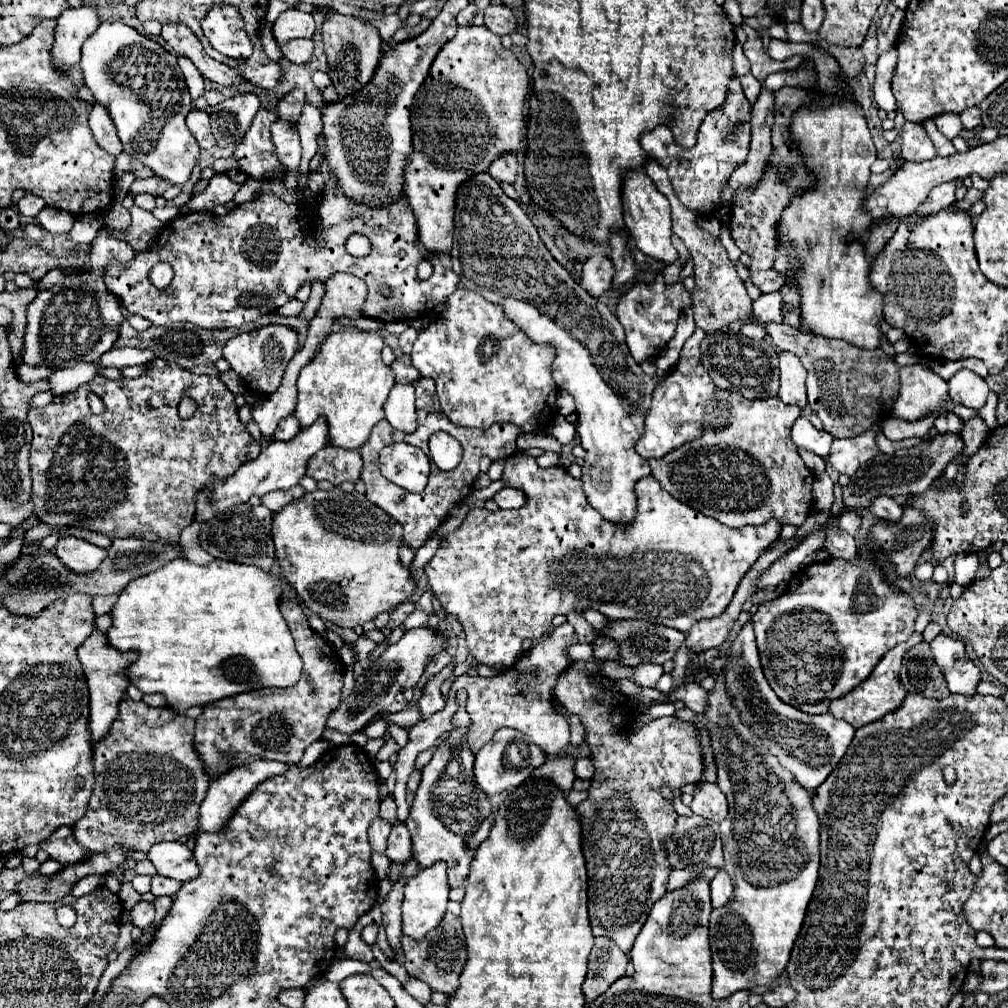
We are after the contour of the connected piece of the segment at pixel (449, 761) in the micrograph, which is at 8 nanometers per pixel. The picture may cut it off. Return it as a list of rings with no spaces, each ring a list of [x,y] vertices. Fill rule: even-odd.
[[[460,708],[453,717],[455,730],[445,742],[437,746],[431,762],[423,768],[423,780],[415,792],[409,822],[405,826],[411,834],[411,850],[415,862],[425,868],[443,860],[447,866],[448,883],[451,888],[463,886],[469,874],[473,852],[467,848],[467,838],[479,828],[479,824],[491,816],[491,802],[487,794],[477,786],[473,776],[475,754],[467,748],[465,728],[469,715]]]

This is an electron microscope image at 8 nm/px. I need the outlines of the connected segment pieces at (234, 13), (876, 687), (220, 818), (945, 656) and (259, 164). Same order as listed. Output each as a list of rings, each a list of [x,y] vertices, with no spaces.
[[[215,4],[201,20],[201,28],[211,46],[229,58],[247,60],[253,53],[243,16],[231,4]]]
[[[914,632],[914,634],[907,640],[897,644],[897,648],[889,650],[881,662],[875,666],[875,670],[869,674],[869,678],[865,682],[861,682],[857,688],[853,688],[849,694],[841,696],[841,698],[835,698],[831,700],[831,708],[829,712],[835,716],[835,718],[841,718],[841,720],[847,720],[853,728],[861,728],[865,724],[871,724],[875,720],[881,720],[885,714],[889,714],[891,710],[895,710],[903,698],[905,698],[905,686],[901,684],[899,680],[899,668],[901,668],[901,658],[905,654],[905,650],[910,650],[915,644],[922,641],[922,634]]]
[[[255,760],[251,764],[245,766],[233,766],[231,770],[223,772],[223,776],[217,776],[209,782],[209,790],[207,790],[207,798],[201,804],[201,818],[199,818],[199,830],[217,830],[219,824],[225,824],[229,820],[229,816],[233,816],[235,808],[243,802],[243,798],[249,796],[249,792],[261,784],[263,780],[281,774],[283,770],[287,770],[287,764],[277,764],[277,762],[269,762],[269,760]]]
[[[937,636],[931,642],[931,652],[943,670],[949,690],[953,694],[975,696],[977,684],[981,682],[981,670],[973,664],[973,660],[965,652],[965,642],[955,640],[951,636]]]
[[[259,110],[243,142],[233,154],[233,158],[239,160],[239,168],[253,178],[261,178],[261,174],[279,174],[281,162],[273,156],[271,142],[271,124],[275,120],[277,114],[269,110]]]

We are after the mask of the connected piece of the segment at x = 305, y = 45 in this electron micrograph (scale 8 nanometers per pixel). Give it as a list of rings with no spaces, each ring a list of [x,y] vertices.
[[[289,40],[289,44],[279,46],[283,56],[295,64],[305,64],[313,56],[313,42],[311,40]]]

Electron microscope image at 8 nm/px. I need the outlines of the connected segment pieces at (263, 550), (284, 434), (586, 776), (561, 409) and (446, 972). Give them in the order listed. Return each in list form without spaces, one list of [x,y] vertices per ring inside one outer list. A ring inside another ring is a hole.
[[[249,502],[237,504],[229,508],[229,512],[223,512],[221,516],[215,516],[213,520],[205,522],[199,532],[199,546],[209,552],[213,558],[219,560],[231,560],[239,564],[255,564],[263,570],[271,570],[275,560],[275,546],[271,538],[271,524],[273,524],[273,512],[265,506],[251,506]]]
[[[289,414],[289,416],[285,416],[285,418],[281,420],[281,424],[277,426],[277,430],[275,430],[275,440],[281,440],[281,442],[291,440],[293,436],[297,436],[297,432],[299,432],[299,422],[297,422],[297,418],[295,418],[293,414]]]
[[[587,758],[587,760],[579,760],[575,764],[575,776],[577,778],[583,778],[583,780],[591,780],[595,774],[595,768],[593,768],[593,762]]]
[[[559,390],[559,394],[557,394],[557,412],[563,414],[563,416],[569,416],[571,412],[575,412],[573,396],[565,390]]]
[[[447,912],[441,924],[419,942],[409,936],[403,936],[403,950],[405,950],[405,968],[409,976],[423,980],[435,992],[451,994],[457,990],[459,976],[467,962],[467,946],[465,946],[465,936],[463,936],[459,916],[453,916],[451,912]]]

